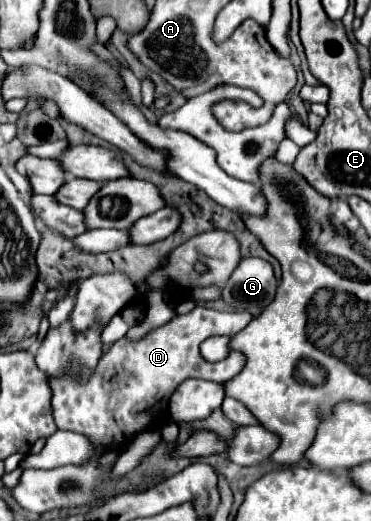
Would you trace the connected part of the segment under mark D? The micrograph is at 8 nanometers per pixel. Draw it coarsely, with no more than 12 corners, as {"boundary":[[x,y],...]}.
{"boundary":[[195,307],[117,341],[87,385],[51,379],[59,429],[107,449],[167,421],[189,379],[225,381],[245,357],[199,345],[249,313]]}

